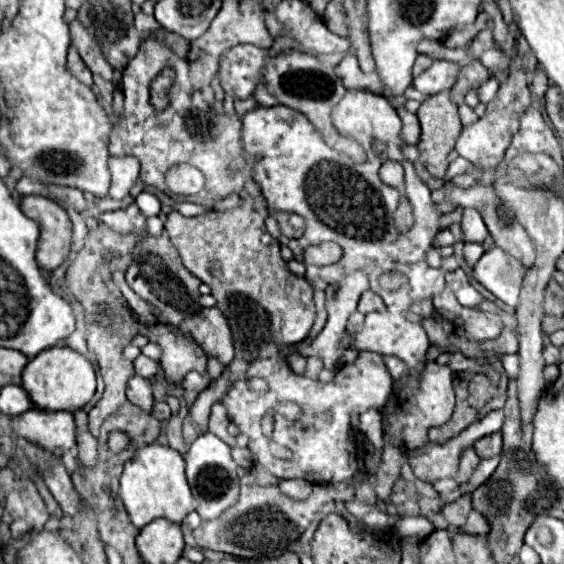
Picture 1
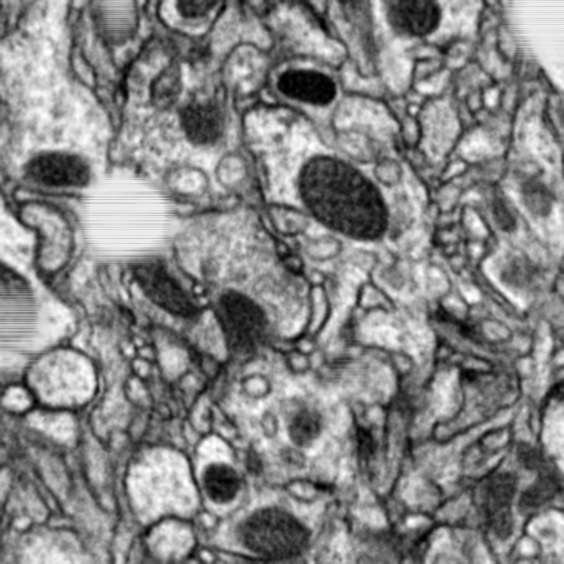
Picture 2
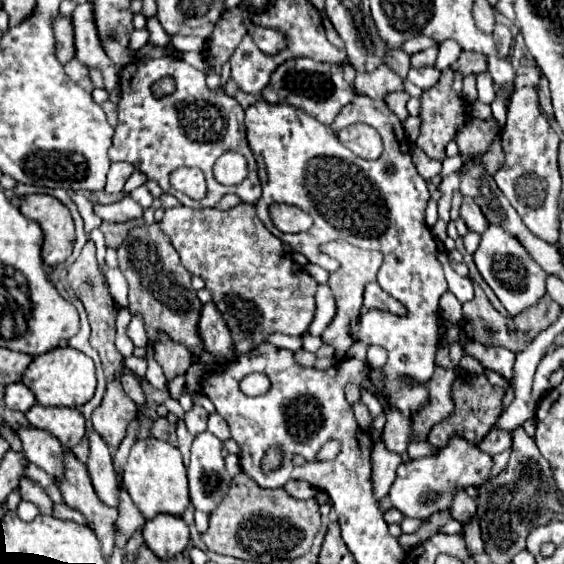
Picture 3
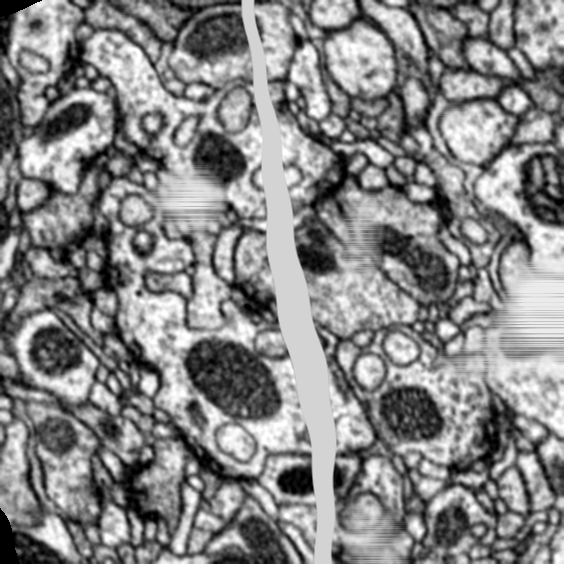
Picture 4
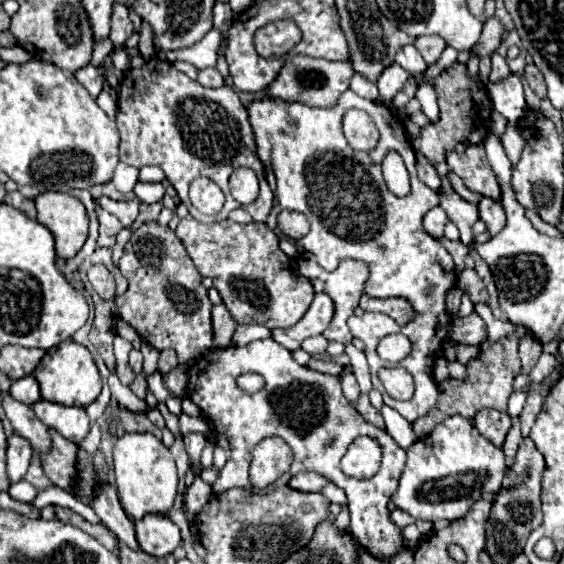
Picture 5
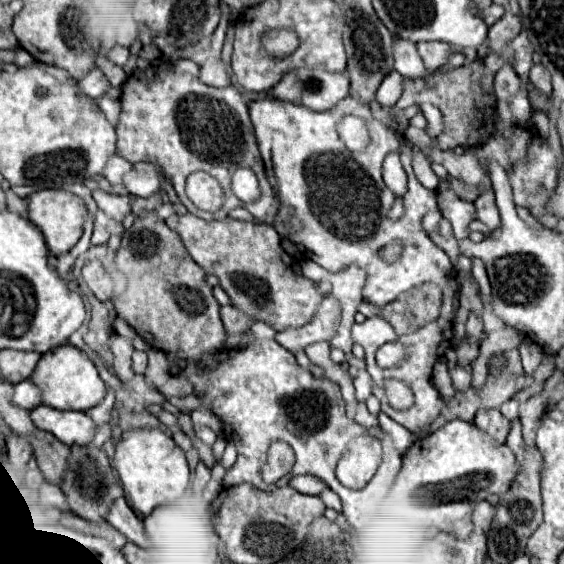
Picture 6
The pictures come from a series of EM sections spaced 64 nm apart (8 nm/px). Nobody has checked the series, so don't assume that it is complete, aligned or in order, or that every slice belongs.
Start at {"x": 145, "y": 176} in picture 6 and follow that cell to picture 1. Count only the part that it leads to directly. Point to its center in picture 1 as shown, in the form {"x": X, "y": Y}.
{"x": 150, "y": 206}

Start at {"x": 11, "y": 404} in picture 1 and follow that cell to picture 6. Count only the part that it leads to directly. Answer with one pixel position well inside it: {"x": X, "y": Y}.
{"x": 27, "y": 395}

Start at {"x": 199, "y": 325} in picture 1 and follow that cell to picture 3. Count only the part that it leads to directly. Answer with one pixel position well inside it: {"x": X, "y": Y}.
{"x": 211, "y": 328}

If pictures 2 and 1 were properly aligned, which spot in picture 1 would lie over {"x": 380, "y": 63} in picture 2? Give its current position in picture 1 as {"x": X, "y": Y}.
{"x": 380, "y": 57}

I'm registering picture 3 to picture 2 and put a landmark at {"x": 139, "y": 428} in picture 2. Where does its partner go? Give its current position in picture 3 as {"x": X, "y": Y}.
{"x": 137, "y": 426}

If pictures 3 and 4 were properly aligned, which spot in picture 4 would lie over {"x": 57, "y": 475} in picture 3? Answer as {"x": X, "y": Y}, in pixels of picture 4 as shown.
{"x": 457, "y": 28}

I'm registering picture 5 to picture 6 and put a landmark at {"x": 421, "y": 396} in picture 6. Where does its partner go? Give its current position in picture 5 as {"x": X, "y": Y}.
{"x": 422, "y": 389}

